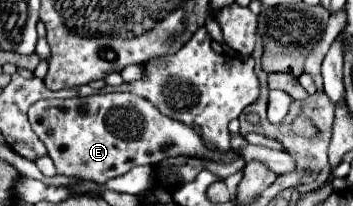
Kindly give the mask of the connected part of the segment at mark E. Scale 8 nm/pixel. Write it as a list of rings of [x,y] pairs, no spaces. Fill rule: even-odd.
[[[95,93],[89,97],[73,97],[73,99],[43,99],[31,105],[29,109],[29,123],[37,137],[45,143],[49,157],[55,163],[55,169],[59,175],[65,177],[75,177],[75,179],[87,179],[95,183],[107,183],[109,179],[127,173],[135,165],[155,165],[161,159],[167,157],[197,157],[197,159],[215,159],[221,163],[231,163],[231,159],[243,159],[245,163],[249,161],[259,161],[265,163],[267,169],[275,173],[287,173],[295,167],[293,159],[277,149],[269,147],[257,147],[257,145],[247,145],[243,151],[211,151],[205,147],[203,139],[197,135],[195,129],[187,127],[185,123],[179,123],[175,119],[165,117],[159,113],[147,99],[137,97],[133,93]]]

